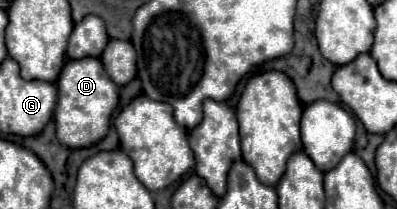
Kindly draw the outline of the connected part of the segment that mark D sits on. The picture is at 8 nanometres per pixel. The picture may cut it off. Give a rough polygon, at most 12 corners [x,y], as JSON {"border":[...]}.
{"border":[[98,58],[62,68],[60,144],[88,148],[108,132],[118,86]]}

